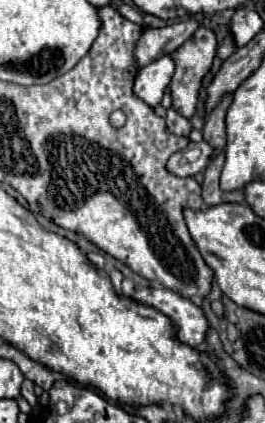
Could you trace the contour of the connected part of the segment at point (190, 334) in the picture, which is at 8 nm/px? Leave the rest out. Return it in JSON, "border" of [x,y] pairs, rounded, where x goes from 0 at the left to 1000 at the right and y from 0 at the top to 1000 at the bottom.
{"border":[[[528,681],[506,690],[498,704],[626,742],[657,761],[679,809],[717,818],[755,818],[770,809],[785,785],[785,757],[770,733],[725,709],[634,681]]]}

